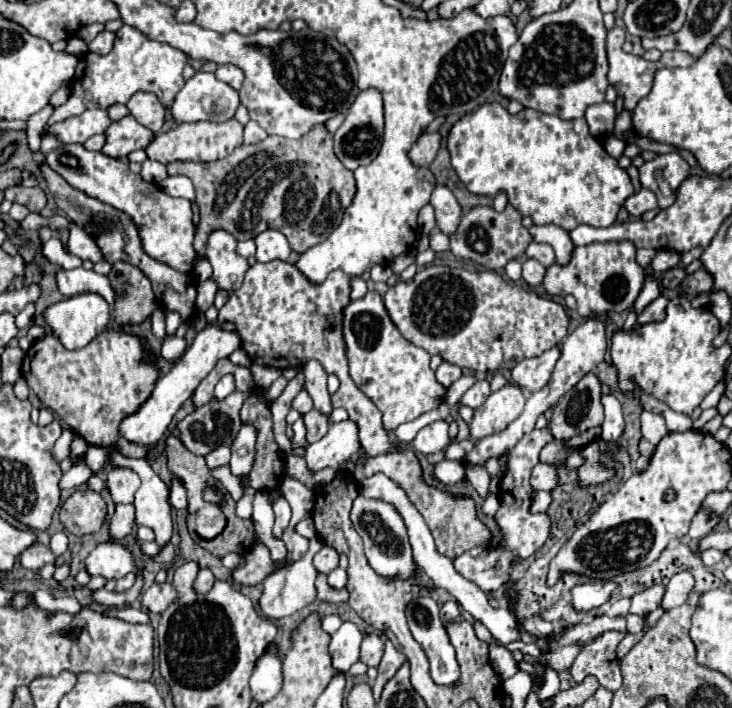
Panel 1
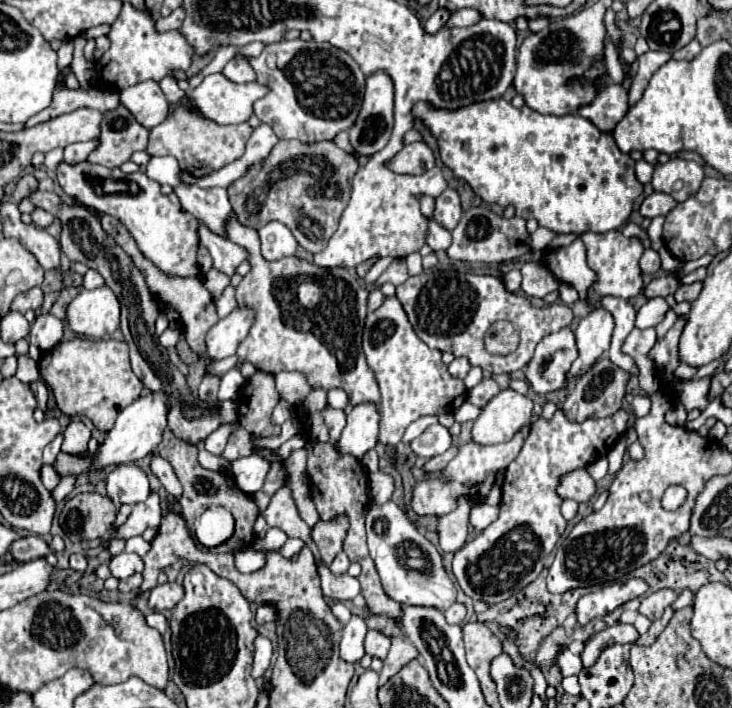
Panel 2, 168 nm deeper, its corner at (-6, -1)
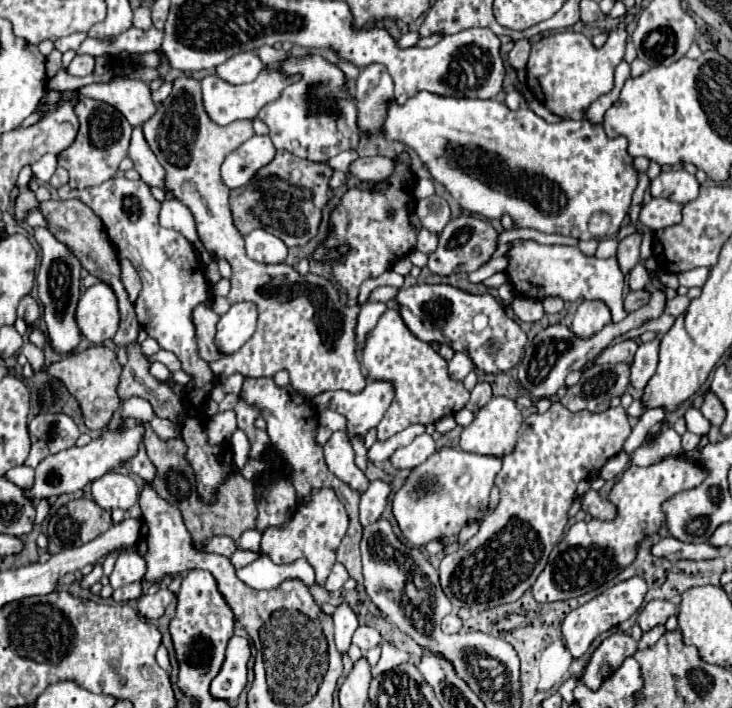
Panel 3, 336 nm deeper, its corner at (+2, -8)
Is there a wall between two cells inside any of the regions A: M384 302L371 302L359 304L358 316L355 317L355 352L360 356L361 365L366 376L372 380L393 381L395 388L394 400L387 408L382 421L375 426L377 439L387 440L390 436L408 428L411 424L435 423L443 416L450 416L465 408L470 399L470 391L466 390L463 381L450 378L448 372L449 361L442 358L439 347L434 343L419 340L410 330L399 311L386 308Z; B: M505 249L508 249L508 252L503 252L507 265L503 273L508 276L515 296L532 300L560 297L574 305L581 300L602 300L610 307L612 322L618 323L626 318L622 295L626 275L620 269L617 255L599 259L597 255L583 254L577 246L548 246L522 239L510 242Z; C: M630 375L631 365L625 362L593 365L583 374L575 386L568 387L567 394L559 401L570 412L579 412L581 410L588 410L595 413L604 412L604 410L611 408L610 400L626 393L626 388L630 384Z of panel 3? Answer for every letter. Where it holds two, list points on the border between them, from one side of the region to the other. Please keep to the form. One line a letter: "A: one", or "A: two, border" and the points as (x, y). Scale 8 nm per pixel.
A: two, border (388, 309), (368, 333), (360, 355)
B: one
C: one

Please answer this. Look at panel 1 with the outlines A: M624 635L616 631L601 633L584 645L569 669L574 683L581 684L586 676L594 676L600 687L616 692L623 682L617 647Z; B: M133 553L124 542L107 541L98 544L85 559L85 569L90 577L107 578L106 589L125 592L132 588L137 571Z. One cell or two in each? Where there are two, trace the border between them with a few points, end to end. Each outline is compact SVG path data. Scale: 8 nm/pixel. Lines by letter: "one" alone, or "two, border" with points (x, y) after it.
A: one
B: two, border (134, 573), (129, 572), (122, 577), (107, 580)

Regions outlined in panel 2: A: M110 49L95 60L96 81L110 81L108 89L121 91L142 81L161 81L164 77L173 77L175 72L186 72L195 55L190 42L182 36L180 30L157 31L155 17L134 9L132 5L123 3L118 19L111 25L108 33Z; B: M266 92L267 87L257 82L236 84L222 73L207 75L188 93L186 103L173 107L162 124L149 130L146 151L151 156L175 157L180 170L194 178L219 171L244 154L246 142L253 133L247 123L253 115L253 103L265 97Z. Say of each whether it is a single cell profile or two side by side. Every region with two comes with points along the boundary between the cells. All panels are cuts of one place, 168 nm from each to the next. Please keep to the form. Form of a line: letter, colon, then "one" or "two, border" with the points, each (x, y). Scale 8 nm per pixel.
A: one
B: two, border (186, 102), (188, 107), (196, 114), (214, 120), (219, 124), (246, 122)

